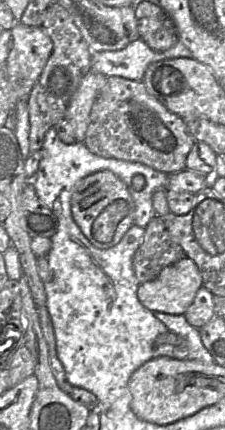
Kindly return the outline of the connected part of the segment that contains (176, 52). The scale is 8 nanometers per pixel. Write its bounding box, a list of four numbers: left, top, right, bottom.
[90,39,192,81]

